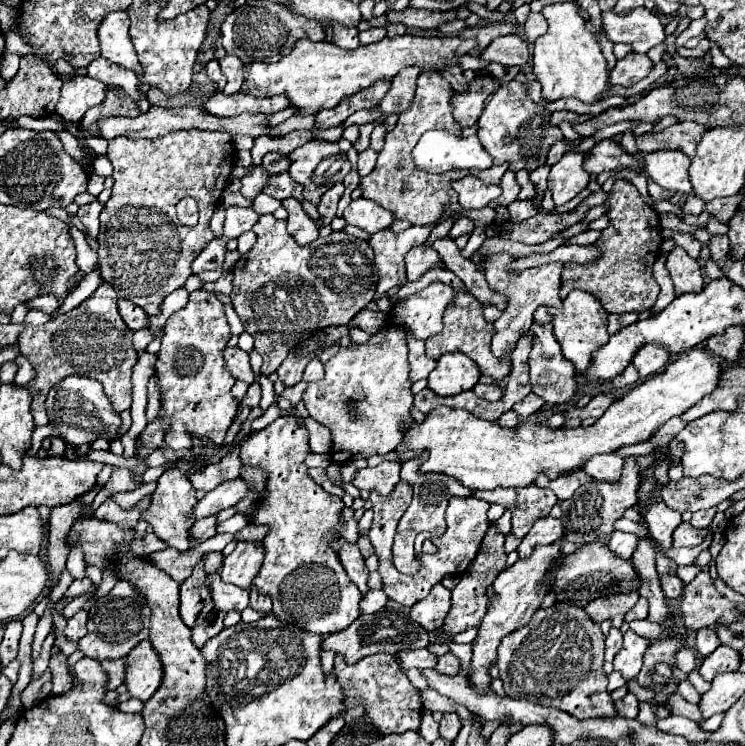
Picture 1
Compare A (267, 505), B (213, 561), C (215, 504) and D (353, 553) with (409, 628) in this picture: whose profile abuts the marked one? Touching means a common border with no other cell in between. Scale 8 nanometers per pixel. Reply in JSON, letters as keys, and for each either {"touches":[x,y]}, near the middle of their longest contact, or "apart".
{"A":{"touches":[341,629]},"B":"apart","C":"apart","D":"apart"}

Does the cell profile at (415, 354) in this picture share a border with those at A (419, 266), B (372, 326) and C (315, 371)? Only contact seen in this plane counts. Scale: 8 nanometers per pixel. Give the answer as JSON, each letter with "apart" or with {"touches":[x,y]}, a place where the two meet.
{"A":"apart","B":"apart","C":"apart"}

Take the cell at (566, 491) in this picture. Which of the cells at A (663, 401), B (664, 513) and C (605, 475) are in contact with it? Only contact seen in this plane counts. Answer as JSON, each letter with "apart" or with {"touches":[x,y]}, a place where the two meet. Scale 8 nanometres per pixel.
{"A":{"touches":[555,477]},"B":"apart","C":{"touches":[587,473]}}

